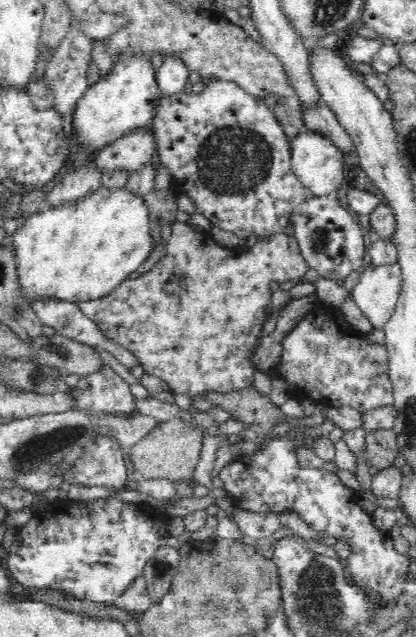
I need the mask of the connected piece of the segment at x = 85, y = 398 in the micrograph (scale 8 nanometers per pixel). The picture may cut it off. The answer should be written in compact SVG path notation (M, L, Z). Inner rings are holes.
M109 365L99 367L95 372L80 377L75 387L69 389L78 398L75 410L91 410L108 414L129 414L135 412L136 398L129 391L129 384Z

